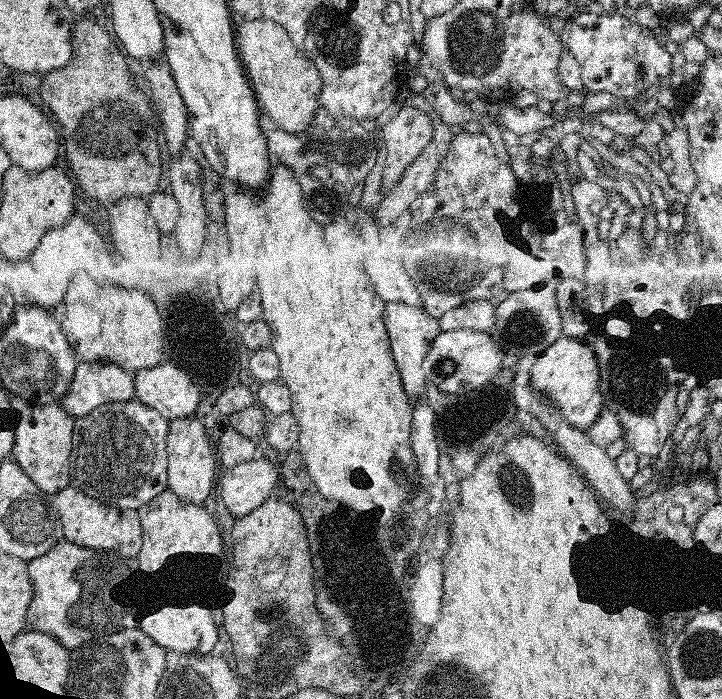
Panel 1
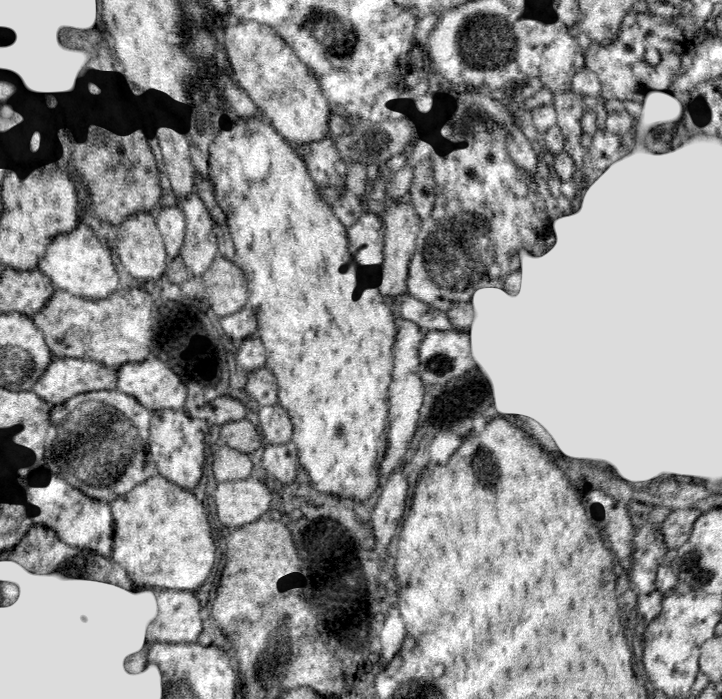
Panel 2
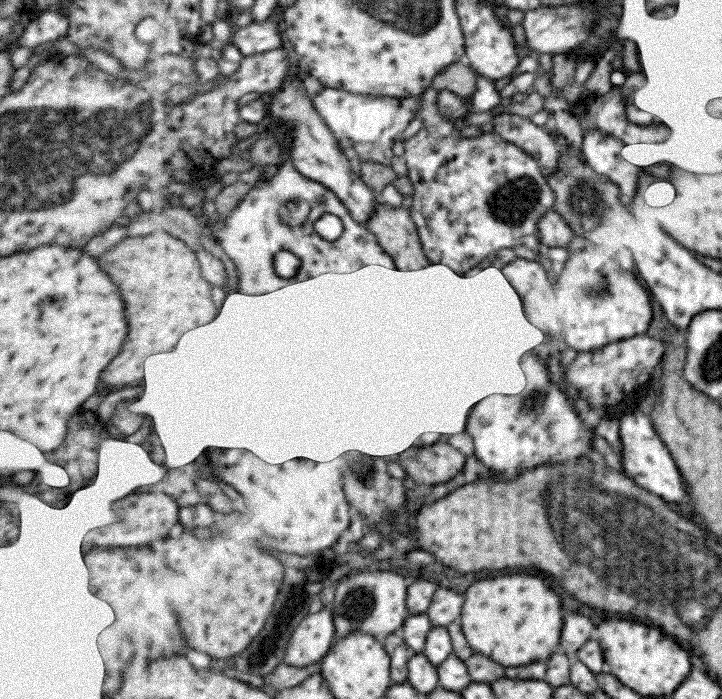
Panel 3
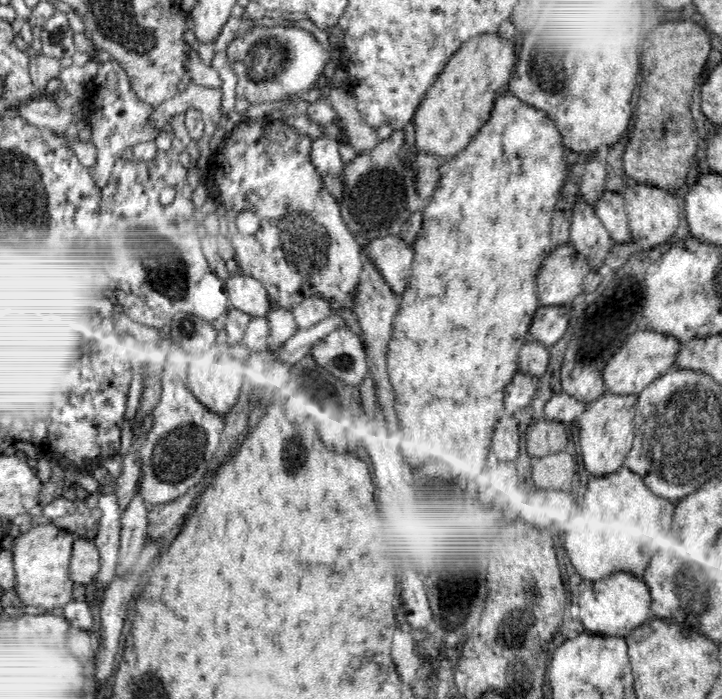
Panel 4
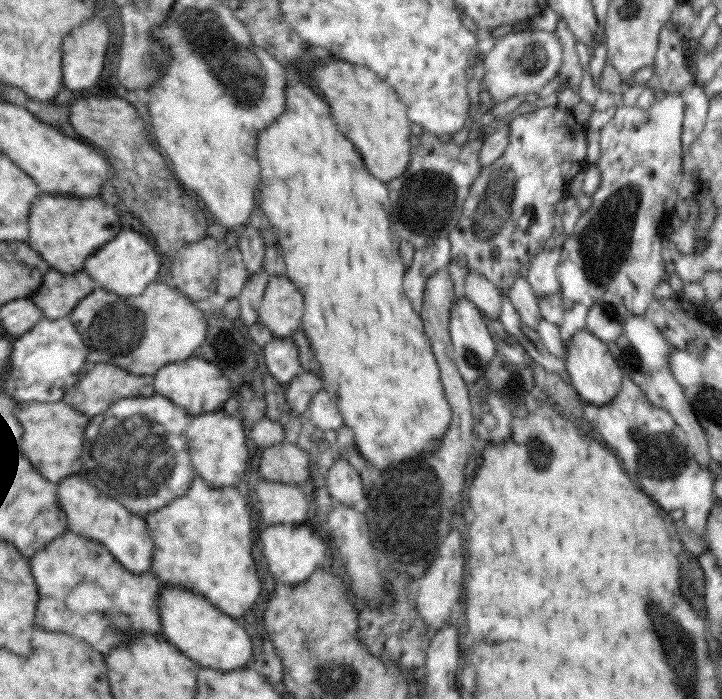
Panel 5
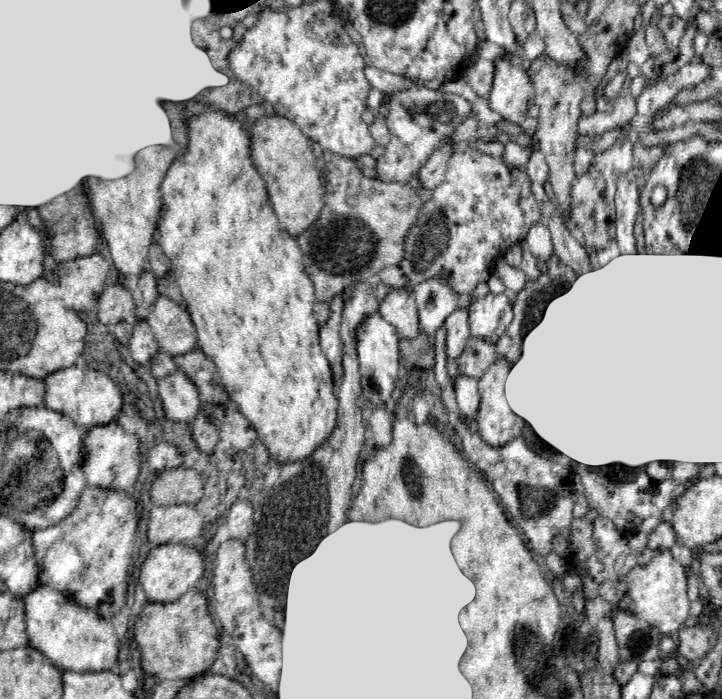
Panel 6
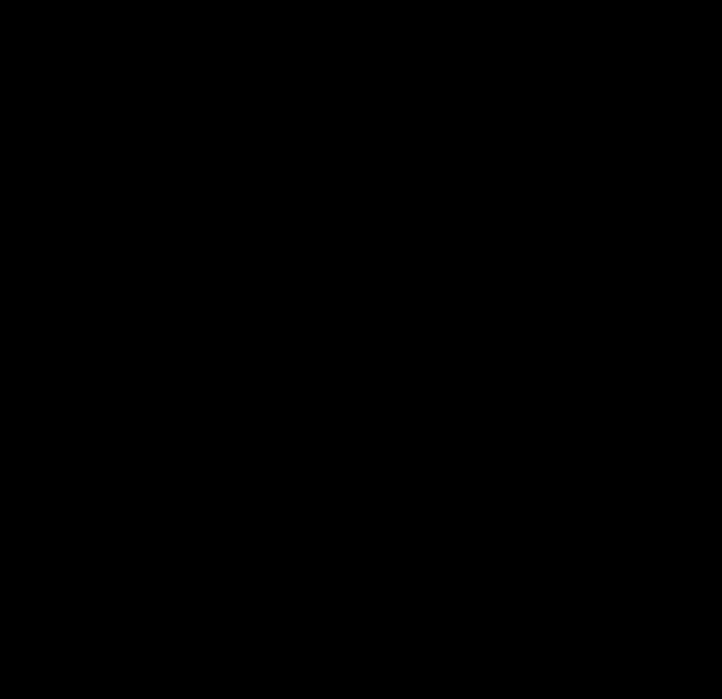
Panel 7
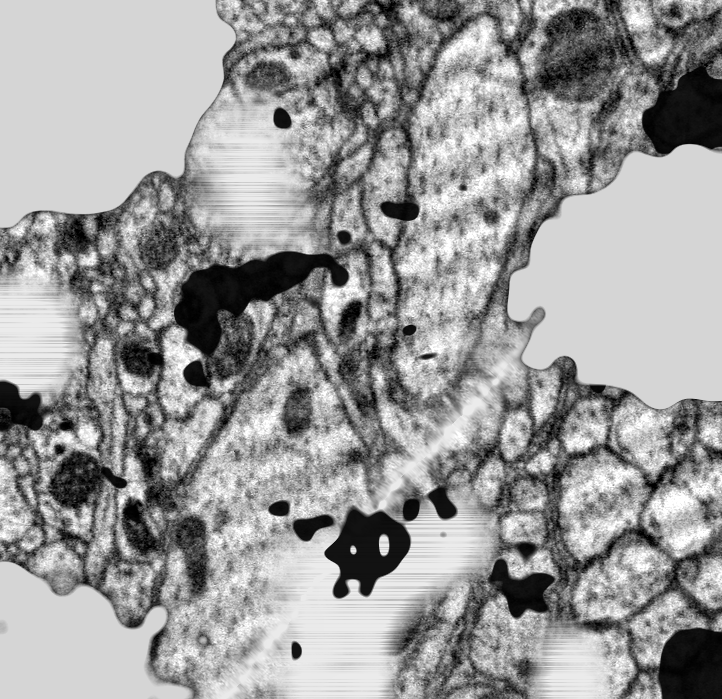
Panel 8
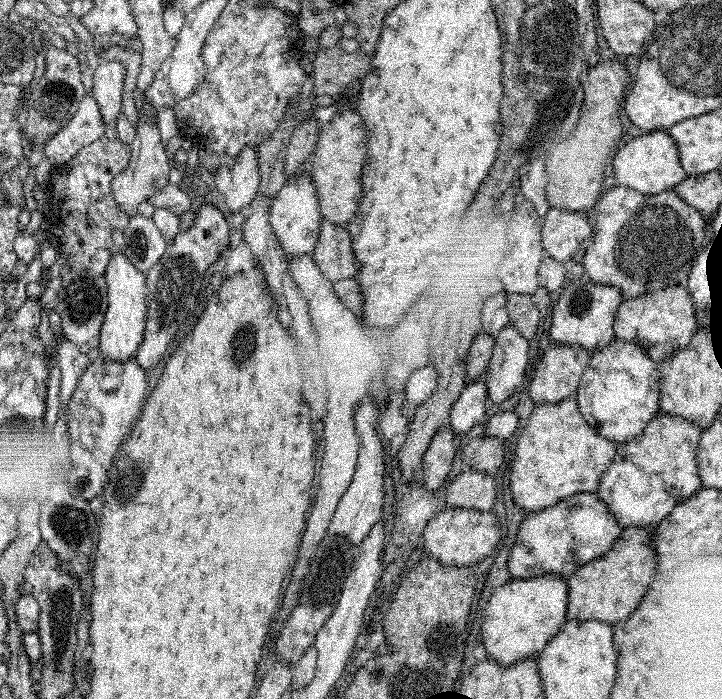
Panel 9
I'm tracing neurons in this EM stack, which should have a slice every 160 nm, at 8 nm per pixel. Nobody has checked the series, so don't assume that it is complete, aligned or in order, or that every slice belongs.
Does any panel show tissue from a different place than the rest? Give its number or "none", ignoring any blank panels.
3

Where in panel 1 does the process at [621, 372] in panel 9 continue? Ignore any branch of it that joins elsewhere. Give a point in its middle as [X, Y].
[119, 453]

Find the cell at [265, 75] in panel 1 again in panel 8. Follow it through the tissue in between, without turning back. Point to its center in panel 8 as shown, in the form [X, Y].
[383, 187]

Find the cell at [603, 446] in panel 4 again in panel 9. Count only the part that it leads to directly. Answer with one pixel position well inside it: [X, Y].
[559, 371]

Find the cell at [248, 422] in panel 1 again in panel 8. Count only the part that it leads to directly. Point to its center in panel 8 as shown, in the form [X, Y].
[530, 495]

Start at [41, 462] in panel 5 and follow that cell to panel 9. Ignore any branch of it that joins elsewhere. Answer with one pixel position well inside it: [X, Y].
[694, 384]

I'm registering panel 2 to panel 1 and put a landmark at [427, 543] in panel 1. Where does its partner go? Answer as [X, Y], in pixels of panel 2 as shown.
[404, 550]

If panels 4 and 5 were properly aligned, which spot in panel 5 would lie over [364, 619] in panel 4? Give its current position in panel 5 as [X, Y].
[496, 618]

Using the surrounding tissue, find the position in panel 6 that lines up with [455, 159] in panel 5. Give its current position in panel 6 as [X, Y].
[372, 199]

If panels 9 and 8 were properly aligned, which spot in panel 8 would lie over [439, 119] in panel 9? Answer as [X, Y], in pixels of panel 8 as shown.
[475, 153]

